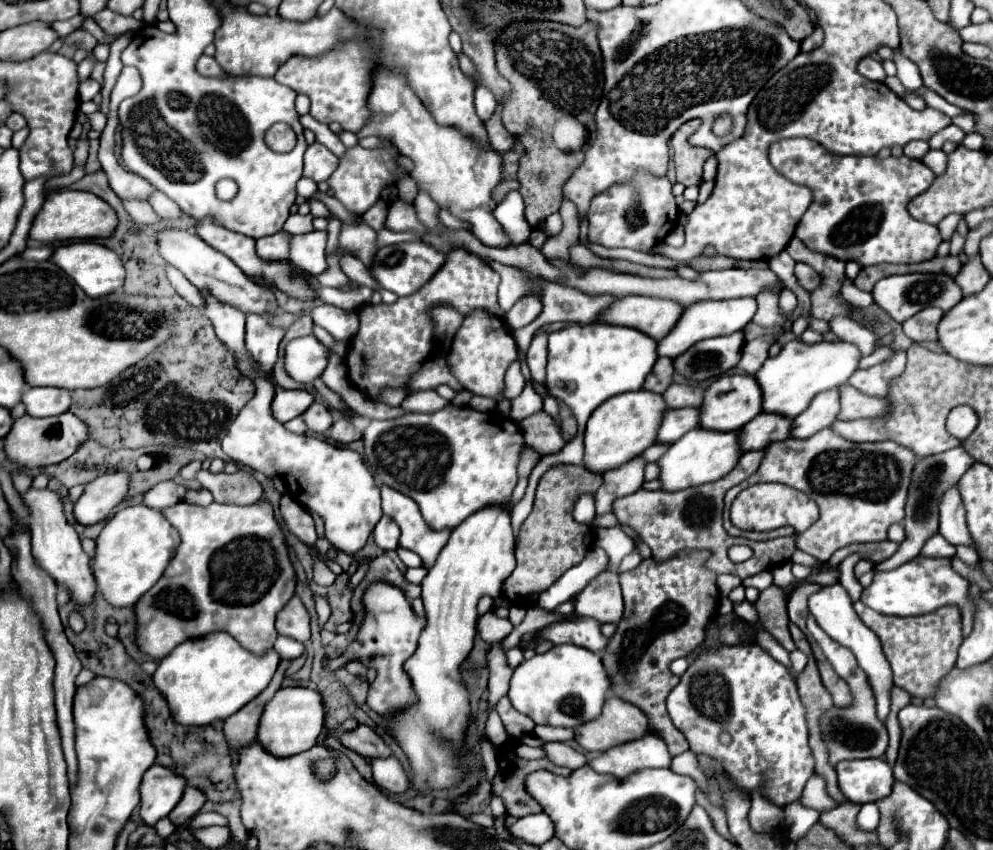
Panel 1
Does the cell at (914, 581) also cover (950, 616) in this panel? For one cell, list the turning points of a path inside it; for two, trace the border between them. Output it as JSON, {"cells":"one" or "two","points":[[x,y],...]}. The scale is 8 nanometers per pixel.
{"cells":"two","points":[[893,616],[921,616],[924,614],[935,612],[936,610],[943,608],[944,606],[956,605],[959,606],[961,610],[962,632],[965,637]]}

